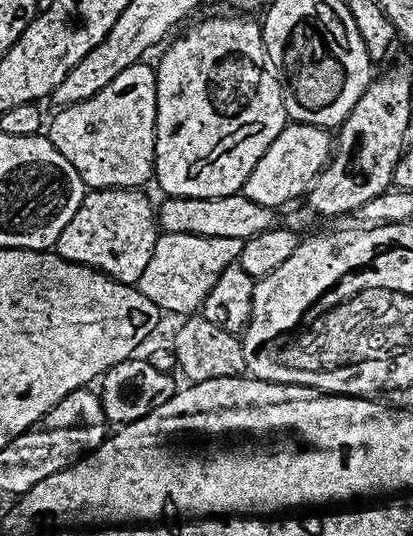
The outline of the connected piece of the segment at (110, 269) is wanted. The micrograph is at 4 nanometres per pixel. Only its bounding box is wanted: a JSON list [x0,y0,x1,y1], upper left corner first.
[53,189,157,285]

